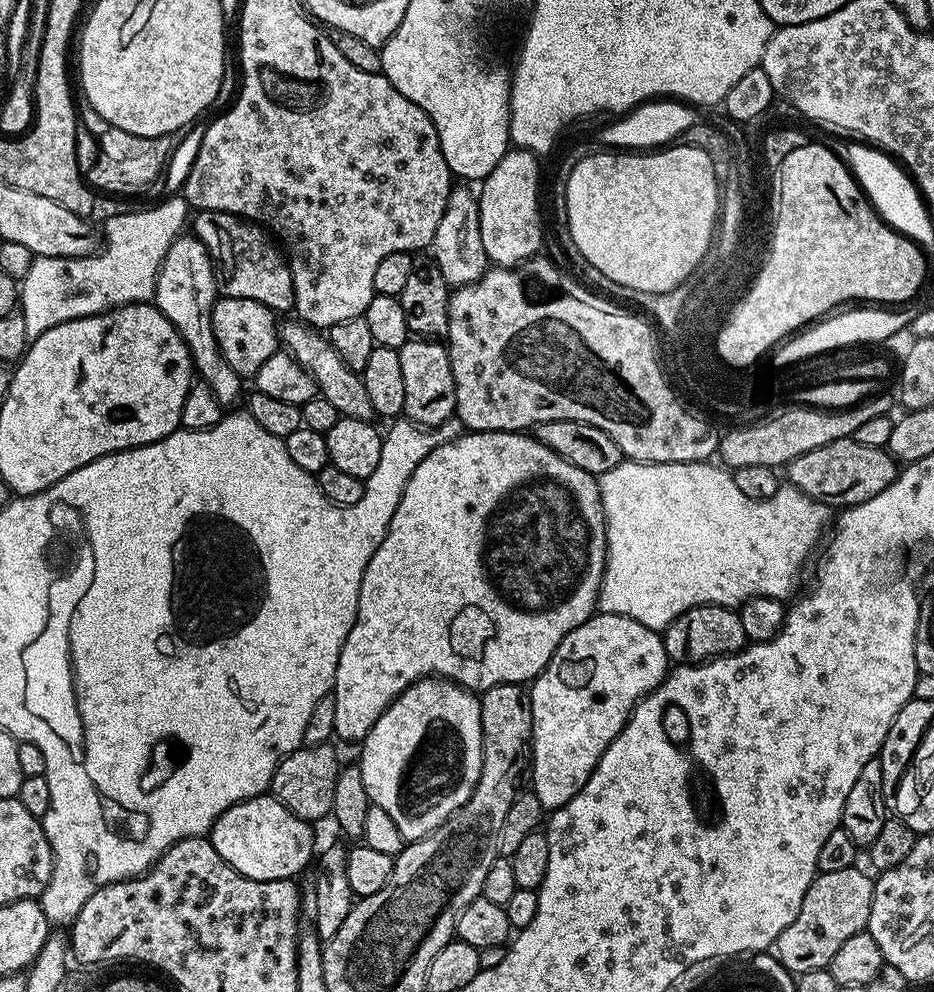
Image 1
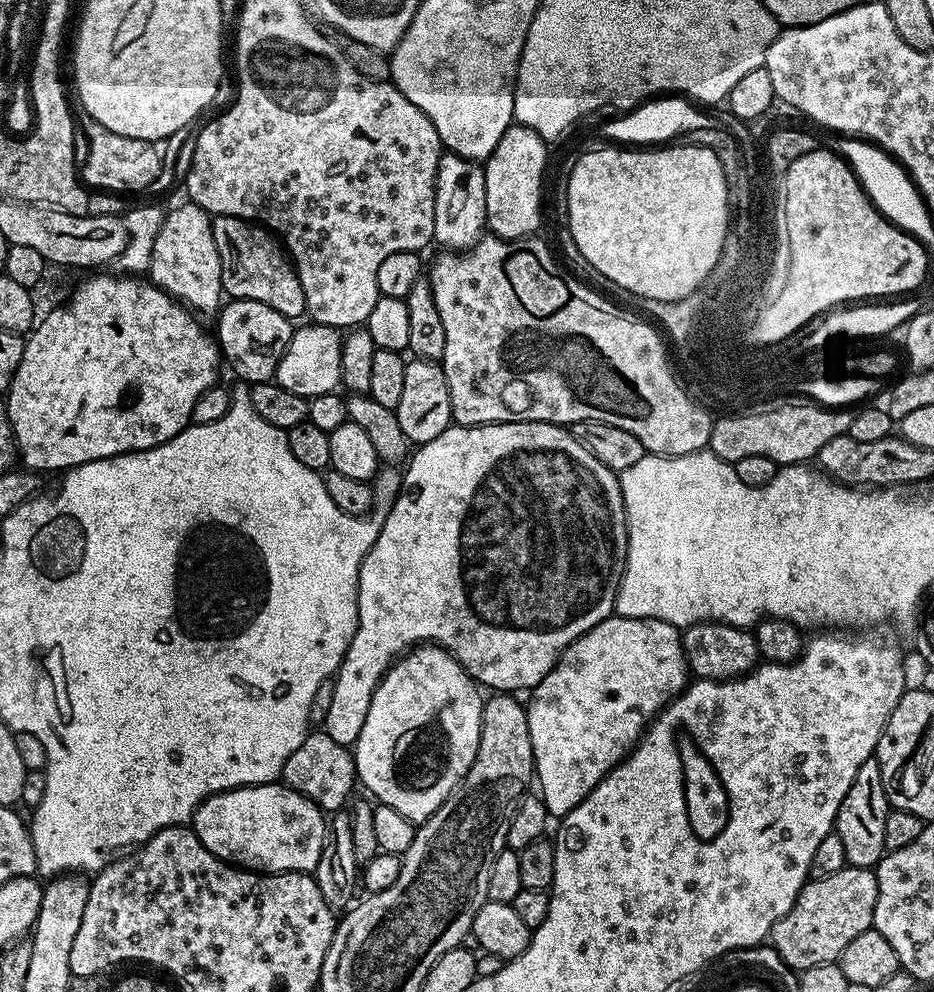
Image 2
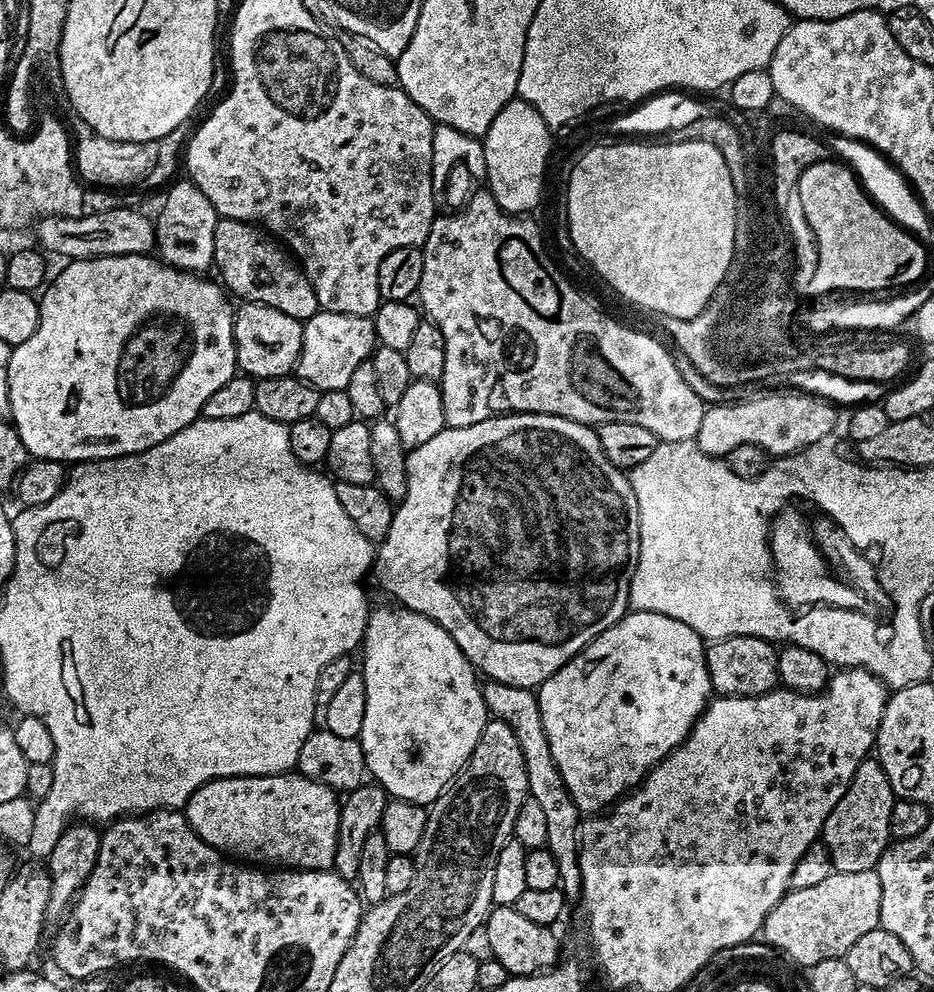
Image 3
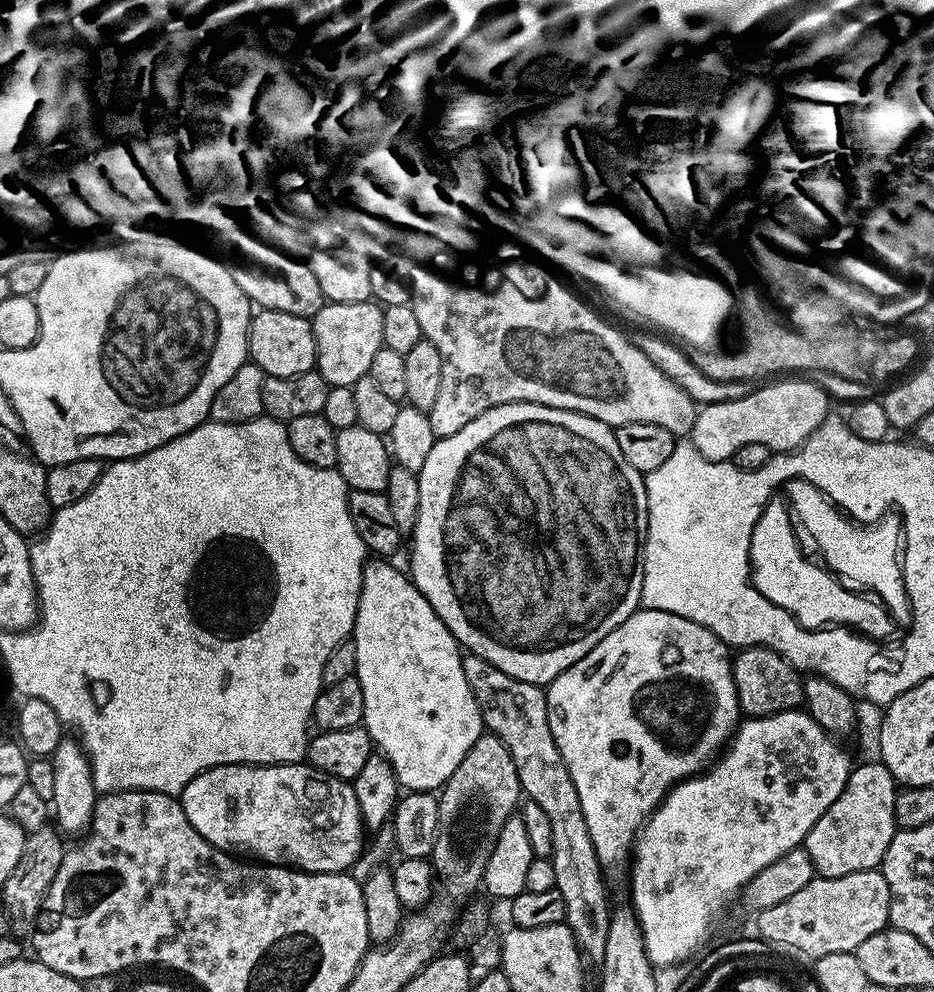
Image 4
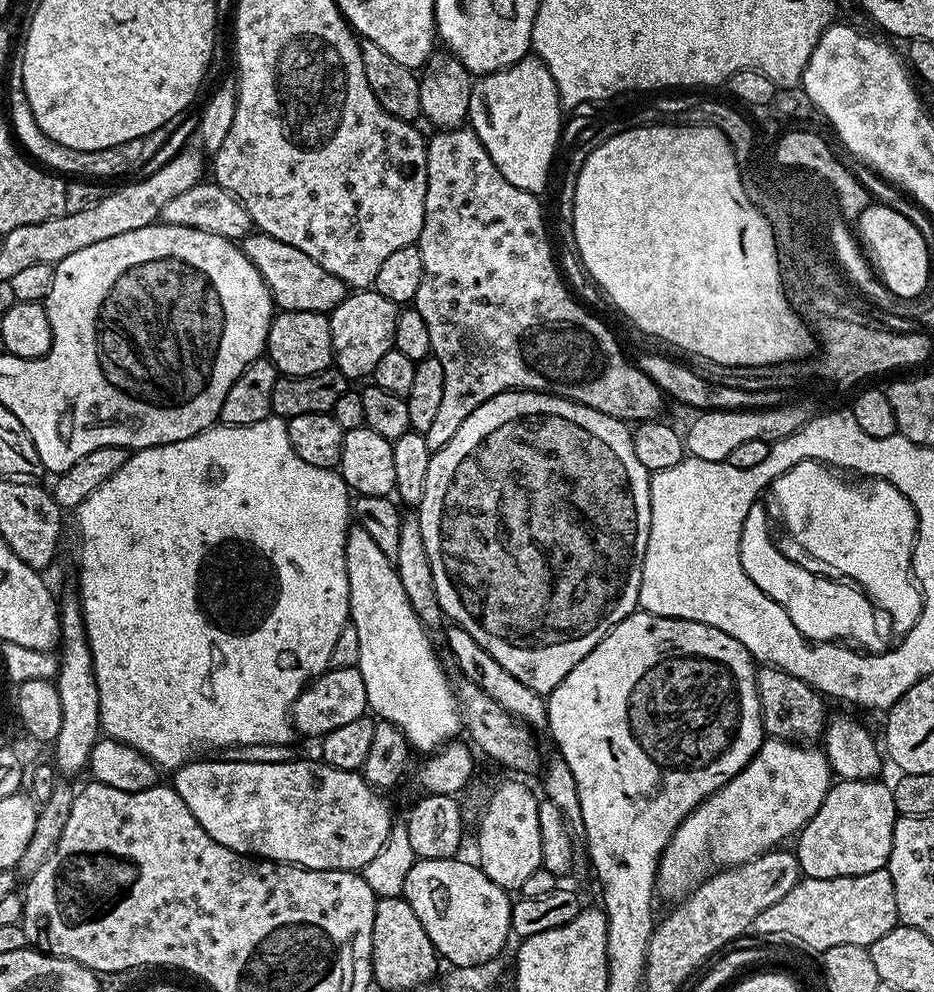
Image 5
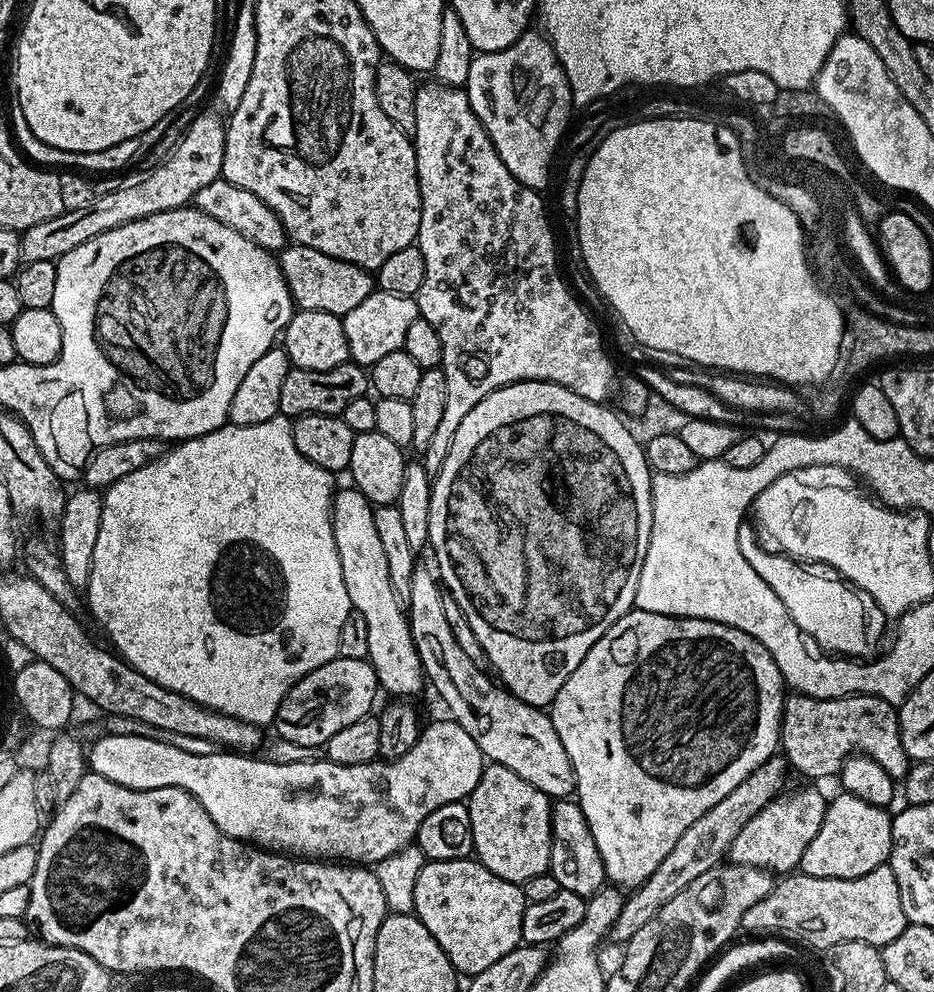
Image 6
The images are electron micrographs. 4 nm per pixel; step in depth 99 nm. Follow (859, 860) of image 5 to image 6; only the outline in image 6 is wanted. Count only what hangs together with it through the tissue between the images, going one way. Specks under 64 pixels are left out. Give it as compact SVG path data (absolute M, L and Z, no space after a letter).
M841 791L840 796L828 800L826 818L822 818L822 826L814 842L806 846L806 854L802 854L799 871L814 878L834 878L849 880L862 878L862 874L870 874L878 866L888 864L892 855L892 816L878 806L870 806L870 802L862 802L862 798Z

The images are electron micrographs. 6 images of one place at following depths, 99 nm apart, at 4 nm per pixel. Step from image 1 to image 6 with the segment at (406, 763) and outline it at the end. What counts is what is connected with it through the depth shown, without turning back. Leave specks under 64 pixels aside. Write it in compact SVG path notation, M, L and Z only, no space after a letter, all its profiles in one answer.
M347 486L332 497L332 533L334 546L338 546L338 558L342 562L342 578L346 582L346 594L350 594L353 609L366 618L366 634L370 634L370 650L368 663L376 671L376 683L396 698L412 698L425 683L426 677L420 667L420 656L410 634L410 626L401 597L394 594L394 586L390 586L390 570L386 570L386 553L382 542L378 539L378 529L374 527L374 505L370 503L354 486Z

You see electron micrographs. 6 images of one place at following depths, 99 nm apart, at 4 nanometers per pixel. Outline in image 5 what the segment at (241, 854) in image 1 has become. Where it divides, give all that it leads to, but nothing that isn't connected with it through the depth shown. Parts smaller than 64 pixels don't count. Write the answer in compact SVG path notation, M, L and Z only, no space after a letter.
M196 758L191 762L186 762L180 768L175 769L171 773L172 780L170 780L171 787L176 789L176 793L182 798L182 802L186 802L186 806L190 806L190 814L194 814L194 818L198 818L198 822L202 826L202 830L206 830L206 834L210 834L210 838L214 838L214 842L222 842L222 846L226 846L235 852L241 852L243 856L250 856L262 860L275 860L277 864L296 864L300 868L309 868L310 870L342 870L343 872L355 872L362 870L366 866L366 862L370 862L370 858L374 858L374 854L378 854L378 850L382 850L382 846L388 840L388 835L394 823L392 817L392 808L388 805L387 795L381 794L377 789L370 787L365 782L363 775L360 772L351 772L350 770L338 770L334 766L317 762L317 764L259 764L256 760L200 760L204 758Z

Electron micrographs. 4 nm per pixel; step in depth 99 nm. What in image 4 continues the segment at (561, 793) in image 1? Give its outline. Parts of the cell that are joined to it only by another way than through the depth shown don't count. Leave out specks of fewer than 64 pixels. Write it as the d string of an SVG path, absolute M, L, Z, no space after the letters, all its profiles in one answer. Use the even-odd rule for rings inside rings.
M641 607L632 612L626 622L614 626L594 650L590 650L574 666L570 666L552 683L547 685L548 717L550 718L550 734L554 734L554 742L558 742L558 750L570 770L570 778L574 778L574 786L578 790L578 802L582 802L582 814L586 814L586 830L590 830L590 842L594 842L594 850L598 854L601 865L620 864L629 859L636 842L636 835L644 827L648 817L664 801L664 795L681 780L697 775L709 767L721 755L722 749L732 739L741 719L742 713L738 694L732 677L732 661L729 645L719 640L706 626L695 624L692 620L682 618L678 614L670 614L662 610ZM680 676L680 696L672 692L676 679Z

